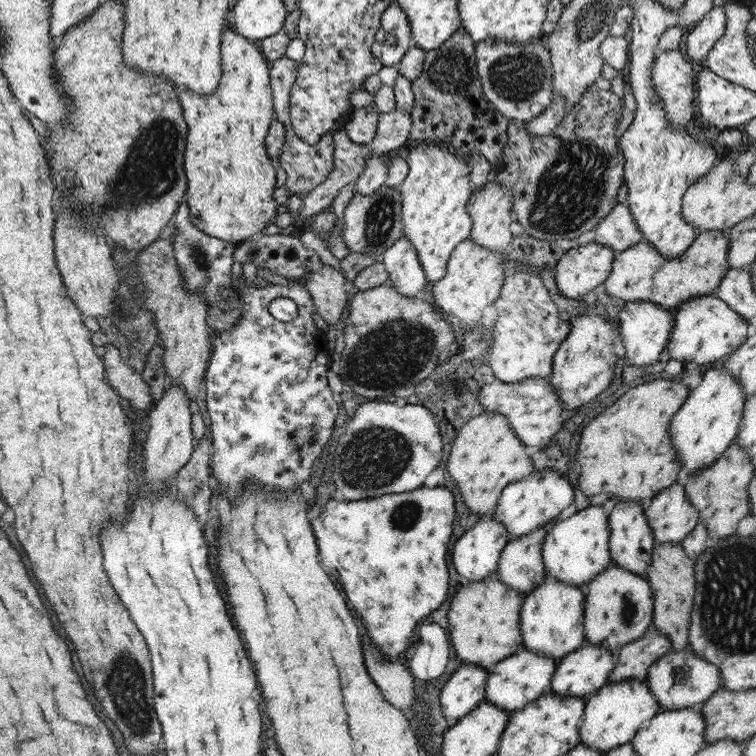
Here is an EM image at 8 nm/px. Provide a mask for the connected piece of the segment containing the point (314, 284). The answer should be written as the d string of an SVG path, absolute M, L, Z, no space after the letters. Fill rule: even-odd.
M321 266L321 270L307 276L303 285L309 291L311 302L314 304L314 312L327 323L327 325L339 325L341 315L347 306L345 295L345 280L341 273L329 266Z

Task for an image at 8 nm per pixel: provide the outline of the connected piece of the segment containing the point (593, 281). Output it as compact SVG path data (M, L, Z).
M591 241L583 246L575 246L563 253L555 266L555 286L567 298L589 299L595 287L599 286L608 277L614 258L611 248Z

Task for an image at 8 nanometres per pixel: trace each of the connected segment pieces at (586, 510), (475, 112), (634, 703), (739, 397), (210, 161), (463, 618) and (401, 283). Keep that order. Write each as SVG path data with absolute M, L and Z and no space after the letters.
M589 505L569 514L568 518L553 522L541 549L546 576L552 576L562 583L584 587L596 574L611 565L607 535L608 518L599 505Z
M460 28L438 48L425 51L421 72L410 82L414 99L408 140L445 147L462 158L481 155L491 166L497 166L509 120L484 97L474 56L475 46Z
M623 679L616 683L605 683L598 691L588 695L584 699L584 709L582 718L577 726L577 736L579 744L594 748L599 754L612 750L621 744L626 744L633 739L633 736L648 724L648 720L653 718L661 710L657 699L651 694L645 681L637 679Z
M712 368L704 372L697 388L688 392L668 424L670 443L682 466L679 481L709 466L723 454L737 434L745 399L741 386L725 368Z
M230 26L222 30L220 38L221 72L217 86L210 95L198 95L189 89L177 91L185 121L186 143L182 167L186 176L184 203L188 206L190 223L207 236L236 244L243 239L259 235L268 224L274 224L277 205L271 193L275 184L275 171L266 153L264 136L274 116L269 62L261 55L256 43L238 35Z
M496 572L484 579L467 583L467 586L459 588L459 592L453 596L455 602L451 602L451 608L447 612L449 640L451 651L462 663L473 663L483 667L487 672L504 658L518 650L522 644L519 630L519 611L523 596L515 589L509 588L508 584L502 583Z
M401 235L393 242L393 246L381 254L379 260L387 272L387 283L391 288L406 297L421 295L421 288L426 282L425 274L409 239Z

